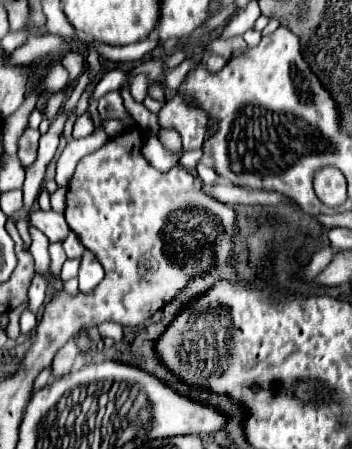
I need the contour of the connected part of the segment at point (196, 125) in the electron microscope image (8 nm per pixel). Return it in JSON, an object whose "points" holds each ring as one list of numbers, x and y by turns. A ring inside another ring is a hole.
{"points":[[178,94,160,108,158,122,162,128,172,128,180,134,184,150,198,150,206,138,206,114,188,106]]}

